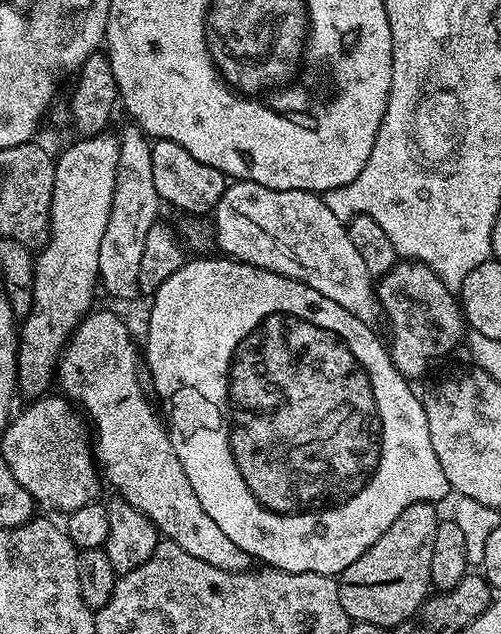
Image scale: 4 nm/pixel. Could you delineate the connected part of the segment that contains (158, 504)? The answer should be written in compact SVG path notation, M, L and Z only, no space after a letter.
M91 311L89 316L79 322L78 329L71 334L69 342L62 349L58 358L56 384L63 388L59 389L66 399L85 413L92 425L92 451L105 483L107 480L118 491L115 493L121 499L144 513L165 539L180 546L180 550L192 554L192 558L200 558L200 562L208 562L208 566L216 566L216 570L247 571L251 567L252 557L240 550L240 546L236 546L236 542L232 542L232 538L228 538L224 530L220 530L220 526L208 518L204 506L200 506L200 498L196 498L196 490L192 490L192 482L188 482L188 474L184 474L180 458L176 458L167 425L160 419L159 413L158 416L154 413L142 389L142 380L138 377L140 348L134 345L129 326L114 312L98 311Z

